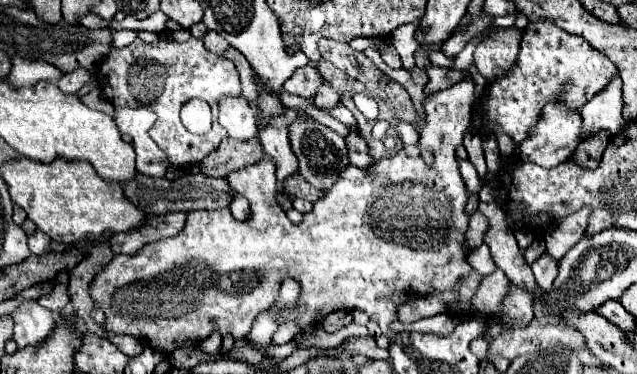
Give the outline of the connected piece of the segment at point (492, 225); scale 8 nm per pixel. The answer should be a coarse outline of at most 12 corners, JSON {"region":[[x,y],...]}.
{"region":[[485,202],[483,242],[509,282],[537,290],[503,210]]}

